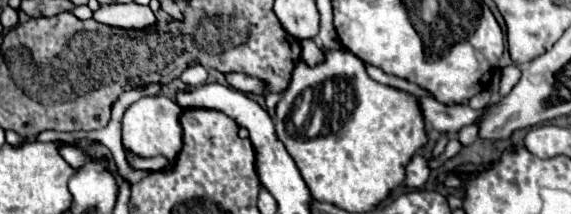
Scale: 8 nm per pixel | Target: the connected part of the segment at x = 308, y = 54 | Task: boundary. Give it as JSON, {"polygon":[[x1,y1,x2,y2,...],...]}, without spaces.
{"polygon":[[303,40,301,42,301,60,307,66,317,66,325,60,325,50,315,40]]}

